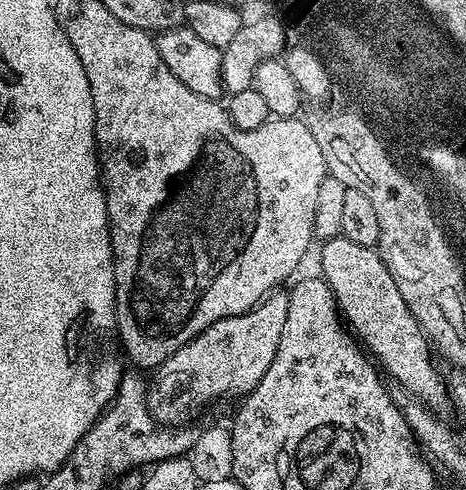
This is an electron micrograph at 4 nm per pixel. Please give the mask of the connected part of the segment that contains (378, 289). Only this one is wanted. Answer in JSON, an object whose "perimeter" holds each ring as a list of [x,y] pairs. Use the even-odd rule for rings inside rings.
{"perimeter":[[[342,235],[325,240],[319,246],[319,275],[328,283],[341,317],[350,325],[355,337],[375,357],[379,367],[385,373],[388,371],[399,387],[408,391],[415,400],[421,400],[428,409],[439,410],[444,403],[447,405],[450,388],[444,385],[432,361],[433,345],[424,335],[414,314],[410,314],[410,306],[406,306],[394,278],[390,278],[390,270],[386,270],[379,251],[358,246],[358,242],[350,242],[350,238]]]}

